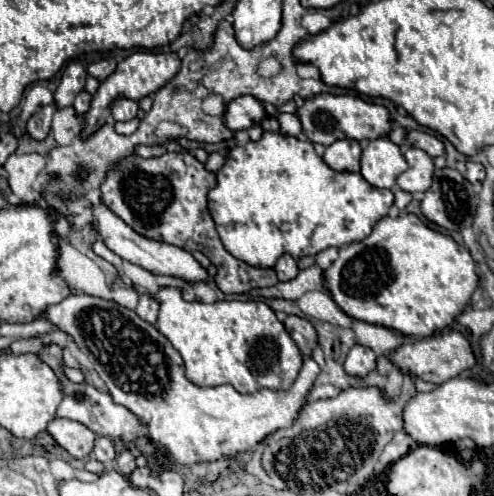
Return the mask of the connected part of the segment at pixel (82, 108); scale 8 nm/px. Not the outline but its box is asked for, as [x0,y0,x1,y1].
[73,91,91,115]

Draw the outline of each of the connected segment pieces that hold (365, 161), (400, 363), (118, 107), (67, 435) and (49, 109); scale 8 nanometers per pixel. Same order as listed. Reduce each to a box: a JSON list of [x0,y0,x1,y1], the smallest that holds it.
[[361,137,407,189],[387,329,475,385],[113,99,139,121],[45,417,95,459],[27,105,55,141]]

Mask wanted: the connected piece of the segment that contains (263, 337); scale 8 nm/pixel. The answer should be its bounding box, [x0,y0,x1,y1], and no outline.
[153,287,303,395]

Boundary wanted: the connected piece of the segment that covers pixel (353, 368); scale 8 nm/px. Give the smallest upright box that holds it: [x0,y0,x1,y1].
[345,345,375,377]

